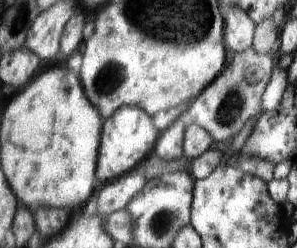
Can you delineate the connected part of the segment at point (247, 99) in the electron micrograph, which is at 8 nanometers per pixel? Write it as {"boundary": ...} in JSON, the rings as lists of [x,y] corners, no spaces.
{"boundary":[[[250,48],[242,54],[232,54],[232,62],[228,68],[224,70],[222,78],[218,78],[218,82],[214,82],[196,101],[188,104],[182,115],[188,123],[196,124],[209,132],[213,140],[234,138],[248,120],[258,119],[263,113],[262,94],[274,72],[274,58],[271,53],[262,54]]]}

